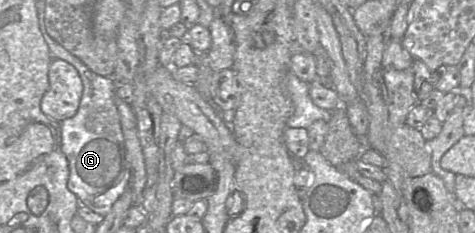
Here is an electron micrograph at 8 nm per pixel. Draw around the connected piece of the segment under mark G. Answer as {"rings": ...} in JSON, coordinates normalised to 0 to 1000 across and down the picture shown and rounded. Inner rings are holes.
{"rings":[[[93,73],[82,77],[82,112],[107,245],[154,283],[175,361],[173,421],[160,494],[124,528],[128,635],[145,704],[141,803],[164,850],[166,884],[181,884],[221,931],[269,807],[276,755],[253,498],[240,442],[238,339],[196,313],[162,245],[118,185],[97,133]]]}

